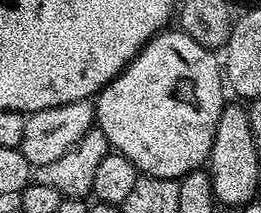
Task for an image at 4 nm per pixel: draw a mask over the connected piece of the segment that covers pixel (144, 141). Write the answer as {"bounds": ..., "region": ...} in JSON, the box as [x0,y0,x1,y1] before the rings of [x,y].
{"bounds":[94,30,225,181],"region":[[[164,30],[149,41],[131,59],[120,76],[115,76],[94,97],[95,122],[111,143],[137,171],[145,176],[178,181],[190,172],[202,169],[210,161],[213,138],[225,107],[225,72],[212,49],[193,42],[182,30]]]}

